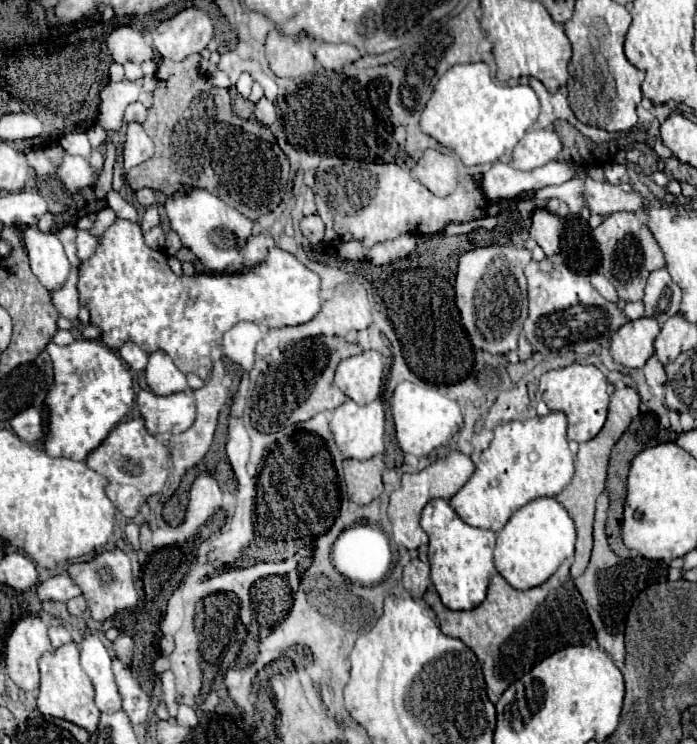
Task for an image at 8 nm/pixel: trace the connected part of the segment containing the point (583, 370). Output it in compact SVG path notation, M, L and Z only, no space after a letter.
M570 364L566 368L550 370L540 378L540 390L550 410L566 414L568 440L588 442L602 430L608 414L608 382L594 364Z

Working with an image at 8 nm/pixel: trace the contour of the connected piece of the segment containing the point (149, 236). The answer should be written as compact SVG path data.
M158 225L144 234L146 244L153 248L163 249L165 244L166 232Z

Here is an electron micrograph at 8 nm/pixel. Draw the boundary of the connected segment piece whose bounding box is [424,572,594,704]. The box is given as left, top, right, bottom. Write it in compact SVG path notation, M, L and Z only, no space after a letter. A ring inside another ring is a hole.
M556 572L542 586L530 588L526 592L512 588L500 574L496 574L490 580L486 600L468 612L448 610L440 602L440 596L434 590L434 586L426 590L424 600L436 612L436 618L444 634L462 640L466 646L474 650L474 654L478 656L478 662L482 664L488 698L494 704L498 702L502 692L514 682L514 678L520 680L528 670L532 670L532 666L536 666L538 662L554 654L556 650L590 644L594 640L594 628L588 618L584 600L580 592L576 590L574 582L570 582L566 574L562 576L562 572ZM498 666L502 674L498 674ZM502 666L510 666L510 674L504 672Z

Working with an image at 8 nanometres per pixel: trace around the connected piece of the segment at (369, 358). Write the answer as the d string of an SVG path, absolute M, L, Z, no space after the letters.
M366 350L338 364L334 384L356 404L368 404L380 398L382 376L384 376L382 356L374 350Z

